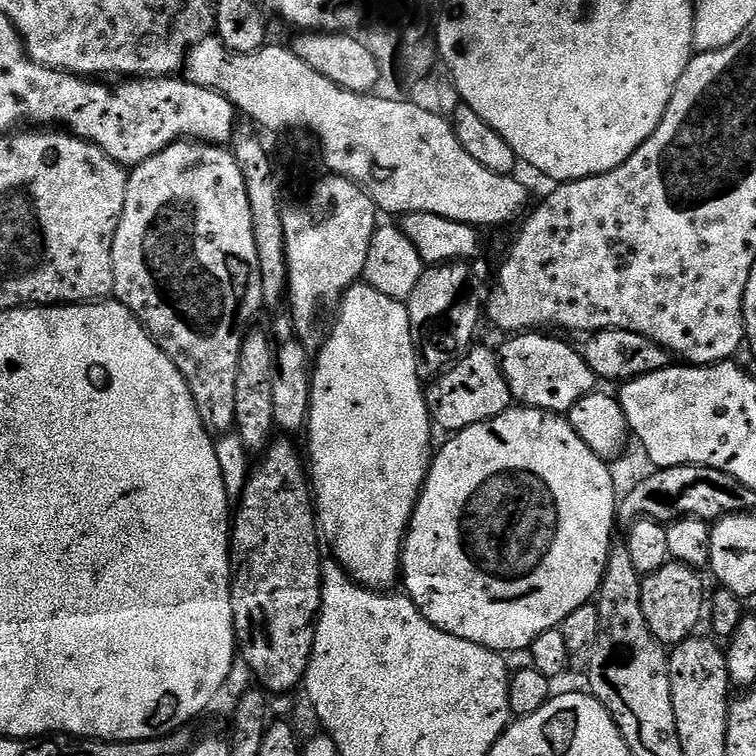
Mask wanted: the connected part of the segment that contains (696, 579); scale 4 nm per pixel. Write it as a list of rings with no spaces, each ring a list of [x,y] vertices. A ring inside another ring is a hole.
[[[669,562],[662,570],[654,570],[640,581],[642,594],[642,615],[646,617],[646,626],[650,626],[650,634],[665,646],[681,644],[697,631],[700,619],[706,616],[706,600],[704,604],[704,580],[697,569]]]

